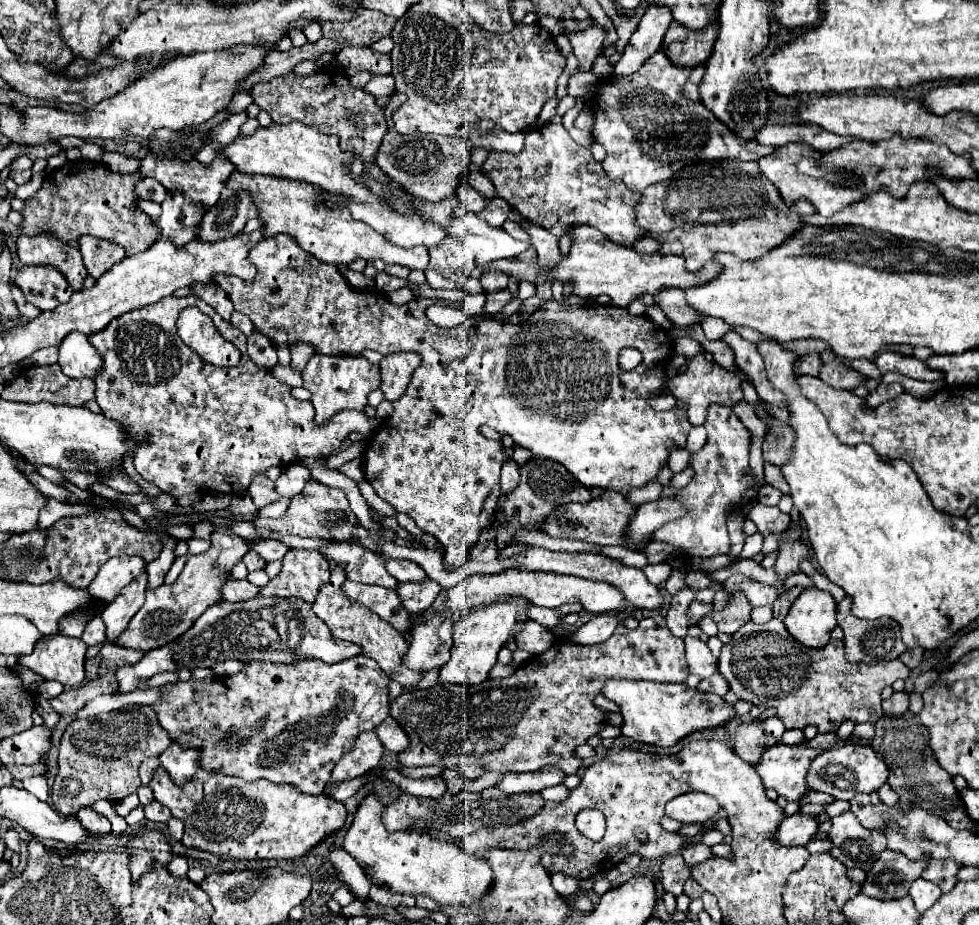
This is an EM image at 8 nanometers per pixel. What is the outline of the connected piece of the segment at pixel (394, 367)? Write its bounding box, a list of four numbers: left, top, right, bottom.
[379,352,421,402]

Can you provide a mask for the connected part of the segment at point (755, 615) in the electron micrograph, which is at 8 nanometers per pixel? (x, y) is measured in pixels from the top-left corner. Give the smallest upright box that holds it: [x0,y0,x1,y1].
[750,606,773,624]

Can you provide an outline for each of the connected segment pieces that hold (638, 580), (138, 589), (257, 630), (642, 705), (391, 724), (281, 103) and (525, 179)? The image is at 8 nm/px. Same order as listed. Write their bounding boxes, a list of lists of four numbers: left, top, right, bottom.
[[517,546,665,610],[101,572,147,644],[117,598,361,694],[603,680,735,746],[377,716,407,752],[251,70,387,162],[497,124,647,246]]

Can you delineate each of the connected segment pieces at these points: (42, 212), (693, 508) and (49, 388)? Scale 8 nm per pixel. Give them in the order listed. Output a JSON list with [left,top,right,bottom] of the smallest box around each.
[[21,160,159,256],[653,406,753,558],[1,366,95,406]]

